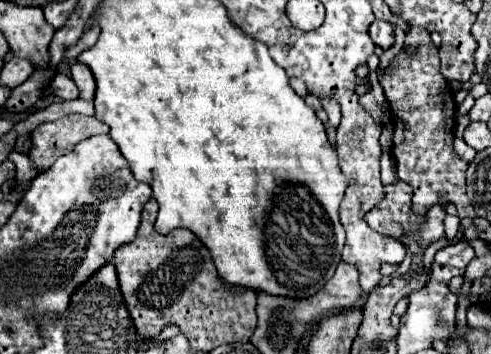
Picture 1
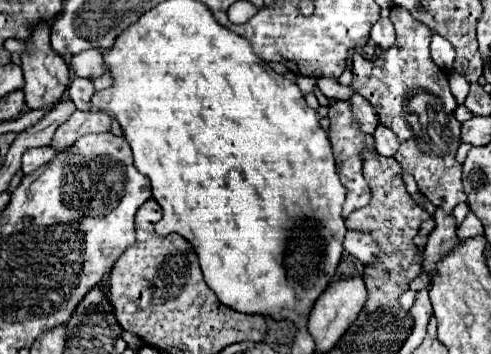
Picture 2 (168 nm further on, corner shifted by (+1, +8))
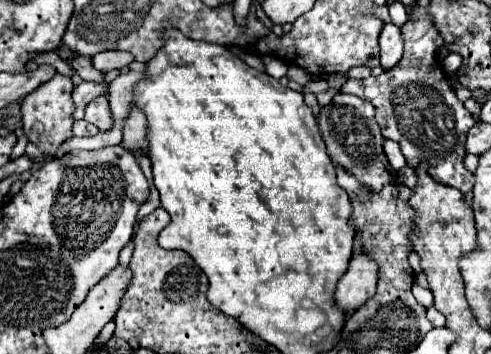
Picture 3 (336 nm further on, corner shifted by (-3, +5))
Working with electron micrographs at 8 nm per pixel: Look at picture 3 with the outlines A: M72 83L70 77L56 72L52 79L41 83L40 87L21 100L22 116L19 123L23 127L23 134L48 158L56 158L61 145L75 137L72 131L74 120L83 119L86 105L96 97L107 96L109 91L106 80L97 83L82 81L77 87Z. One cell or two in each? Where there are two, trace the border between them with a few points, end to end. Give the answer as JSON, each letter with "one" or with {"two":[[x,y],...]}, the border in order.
{"A":{"two":[[73,86],[70,95],[75,107],[72,113],[75,119]]}}

